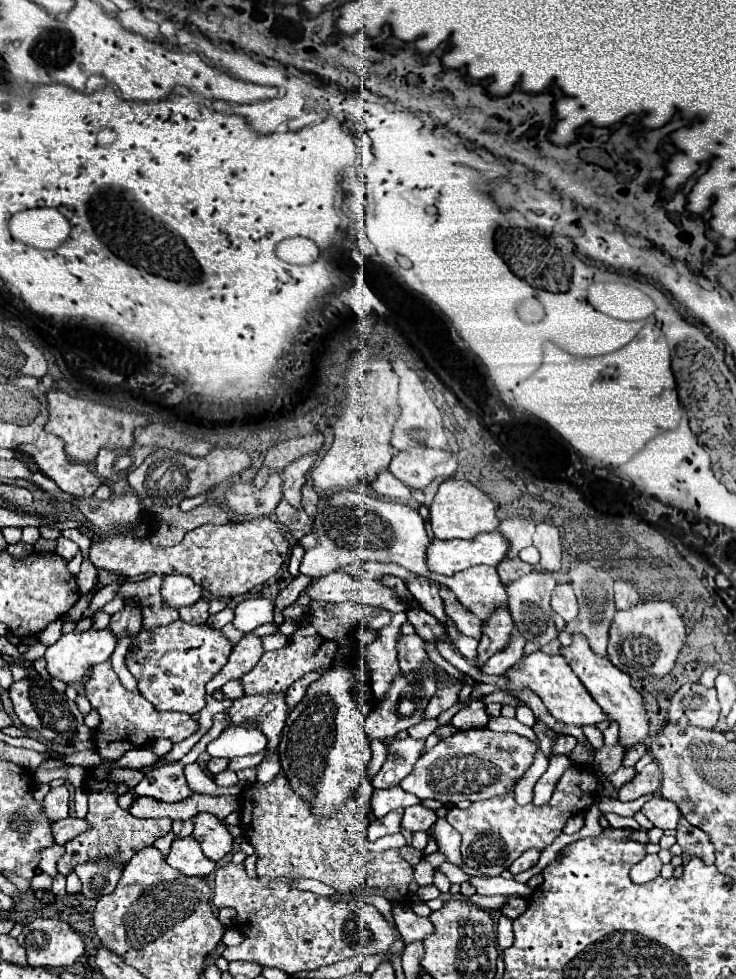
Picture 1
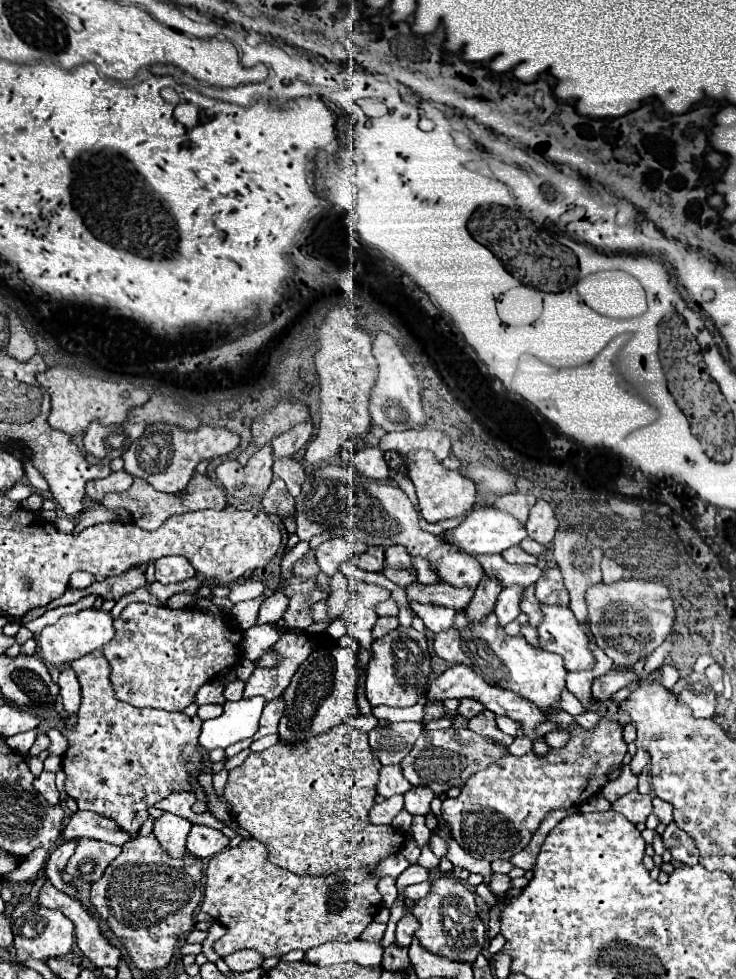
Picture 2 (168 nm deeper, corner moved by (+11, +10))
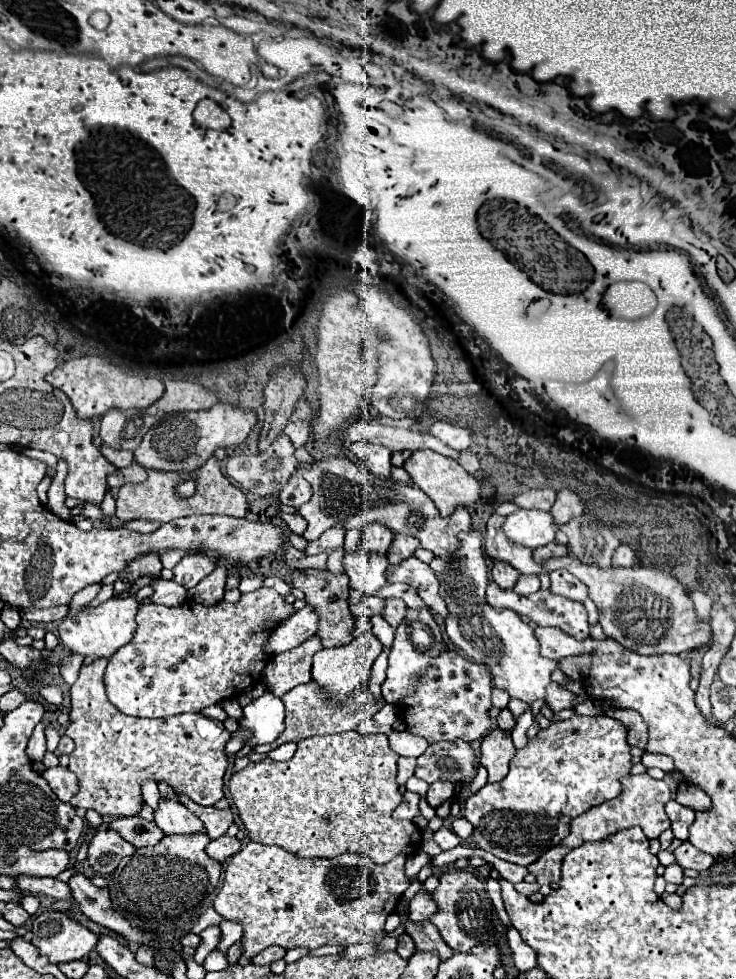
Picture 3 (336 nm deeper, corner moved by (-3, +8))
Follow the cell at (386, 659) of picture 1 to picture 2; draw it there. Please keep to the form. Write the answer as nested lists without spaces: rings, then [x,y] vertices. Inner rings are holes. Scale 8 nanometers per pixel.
[[[348,576],[346,580],[348,580],[348,588],[354,592],[354,598],[348,602],[346,612],[342,614],[346,620],[347,631],[357,642],[360,642],[360,646],[372,650],[370,646],[374,640],[372,626],[378,620],[374,604],[390,598],[390,590],[376,584],[366,584],[352,576]]]

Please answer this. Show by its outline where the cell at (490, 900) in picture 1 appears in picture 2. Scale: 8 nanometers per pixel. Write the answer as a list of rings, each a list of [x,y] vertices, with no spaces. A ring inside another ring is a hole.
[[[494,874],[492,876],[492,882],[490,882],[490,890],[494,896],[500,896],[500,894],[506,894],[510,890],[510,876],[506,874]]]

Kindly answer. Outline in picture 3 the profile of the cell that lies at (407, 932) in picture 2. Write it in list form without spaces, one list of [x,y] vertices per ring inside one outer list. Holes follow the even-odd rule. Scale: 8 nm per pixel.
[[[418,892],[410,902],[408,918],[410,918],[410,922],[426,922],[426,920],[430,920],[430,916],[434,912],[436,912],[436,904],[434,904],[432,896],[426,892]]]

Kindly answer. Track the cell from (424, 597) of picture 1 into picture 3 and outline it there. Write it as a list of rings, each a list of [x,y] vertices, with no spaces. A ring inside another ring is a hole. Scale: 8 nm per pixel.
[[[396,534],[392,540],[392,546],[388,550],[388,560],[390,564],[398,566],[398,562],[404,562],[406,558],[414,556],[414,550],[420,546],[418,538],[412,536],[404,536],[404,534]]]

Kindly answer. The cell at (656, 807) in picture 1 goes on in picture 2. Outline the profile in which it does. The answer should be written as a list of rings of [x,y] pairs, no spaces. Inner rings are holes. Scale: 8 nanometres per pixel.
[[[654,798],[652,800],[652,806],[654,806],[654,814],[662,820],[662,824],[670,824],[672,822],[672,804],[660,800],[660,798]]]

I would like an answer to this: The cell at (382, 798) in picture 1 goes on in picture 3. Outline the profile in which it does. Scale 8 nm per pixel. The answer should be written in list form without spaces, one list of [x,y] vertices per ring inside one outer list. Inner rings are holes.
[[[400,758],[398,760],[398,774],[396,774],[398,786],[404,786],[406,780],[410,776],[414,776],[414,768],[416,768],[416,758]]]

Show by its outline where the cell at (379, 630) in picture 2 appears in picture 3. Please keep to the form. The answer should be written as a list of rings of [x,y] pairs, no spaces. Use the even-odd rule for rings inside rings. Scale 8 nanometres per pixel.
[[[388,598],[386,600],[386,608],[384,608],[384,620],[392,626],[392,628],[398,628],[398,624],[402,622],[402,618],[406,616],[406,604],[402,600],[396,600],[396,598]]]

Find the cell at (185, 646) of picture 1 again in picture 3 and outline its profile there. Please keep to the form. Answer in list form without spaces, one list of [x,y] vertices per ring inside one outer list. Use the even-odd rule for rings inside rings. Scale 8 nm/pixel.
[[[258,588],[250,594],[242,594],[236,604],[218,602],[214,606],[200,603],[184,602],[174,608],[158,606],[158,604],[142,604],[136,614],[136,632],[134,638],[122,646],[112,658],[104,674],[104,684],[108,698],[118,710],[128,716],[142,718],[166,718],[184,712],[200,712],[212,704],[222,702],[238,692],[246,690],[252,682],[258,682],[262,670],[266,666],[264,642],[270,630],[278,624],[278,620],[294,614],[292,604],[286,604],[284,598],[272,588]],[[270,618],[276,618],[276,624],[268,624]],[[252,662],[254,662],[254,678],[252,678]]]

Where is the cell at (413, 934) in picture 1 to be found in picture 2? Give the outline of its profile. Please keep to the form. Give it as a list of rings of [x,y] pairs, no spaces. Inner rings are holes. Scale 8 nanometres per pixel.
[[[390,876],[380,878],[378,890],[380,890],[380,894],[382,894],[384,906],[386,906],[386,908],[392,908],[394,902],[396,902],[396,896],[398,896],[398,892],[396,892],[396,878],[390,878]]]

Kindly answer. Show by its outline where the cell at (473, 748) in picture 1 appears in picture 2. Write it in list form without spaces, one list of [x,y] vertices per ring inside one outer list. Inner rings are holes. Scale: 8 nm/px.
[[[454,728],[434,730],[434,732],[424,732],[418,738],[412,752],[402,760],[402,770],[404,770],[404,778],[412,786],[428,786],[436,794],[442,794],[442,792],[448,792],[452,786],[466,784],[466,780],[472,774],[488,768],[488,764],[496,762],[504,752],[506,752],[506,748],[502,748],[500,744],[494,744],[488,738],[474,734],[468,728],[464,728],[464,730],[454,730]],[[422,760],[424,760],[424,764],[422,764]],[[420,764],[424,768],[420,768]]]

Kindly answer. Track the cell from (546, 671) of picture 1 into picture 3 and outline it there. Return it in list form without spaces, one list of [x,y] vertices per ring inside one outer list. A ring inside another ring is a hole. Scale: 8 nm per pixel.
[[[470,530],[458,538],[462,540],[458,558],[464,560],[446,562],[434,558],[430,562],[430,568],[440,580],[440,594],[450,610],[450,618],[446,620],[448,638],[470,660],[488,666],[496,688],[506,690],[512,698],[518,698],[526,704],[532,704],[534,700],[546,700],[546,686],[552,682],[550,676],[558,668],[558,662],[540,656],[534,630],[524,624],[514,610],[496,610],[486,604],[484,592],[488,586],[488,568],[482,552],[482,534]]]

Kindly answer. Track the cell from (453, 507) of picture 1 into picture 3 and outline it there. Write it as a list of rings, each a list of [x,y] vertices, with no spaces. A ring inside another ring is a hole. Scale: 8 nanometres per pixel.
[[[418,450],[406,460],[404,468],[412,476],[412,482],[434,500],[434,504],[436,504],[438,512],[442,514],[442,518],[450,516],[458,506],[464,506],[464,508],[472,506],[480,498],[478,480],[472,474],[468,474],[456,460],[452,460],[448,456],[442,456],[438,452]]]

